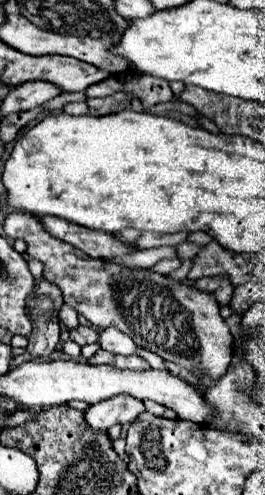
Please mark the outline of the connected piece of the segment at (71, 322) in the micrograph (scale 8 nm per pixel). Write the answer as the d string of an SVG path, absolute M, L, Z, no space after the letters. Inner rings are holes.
M63 302L63 308L59 310L59 320L61 324L65 324L67 328L77 328L79 326L79 314L75 312L75 308L71 308L71 304Z

